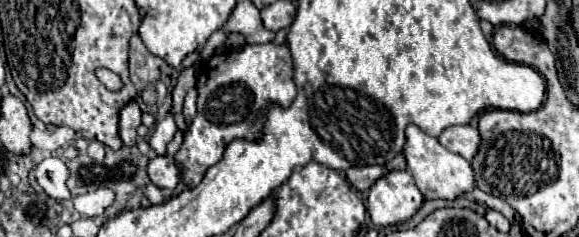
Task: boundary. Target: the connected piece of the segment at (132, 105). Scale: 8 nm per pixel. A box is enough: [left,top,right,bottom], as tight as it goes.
[119,100,142,146]

